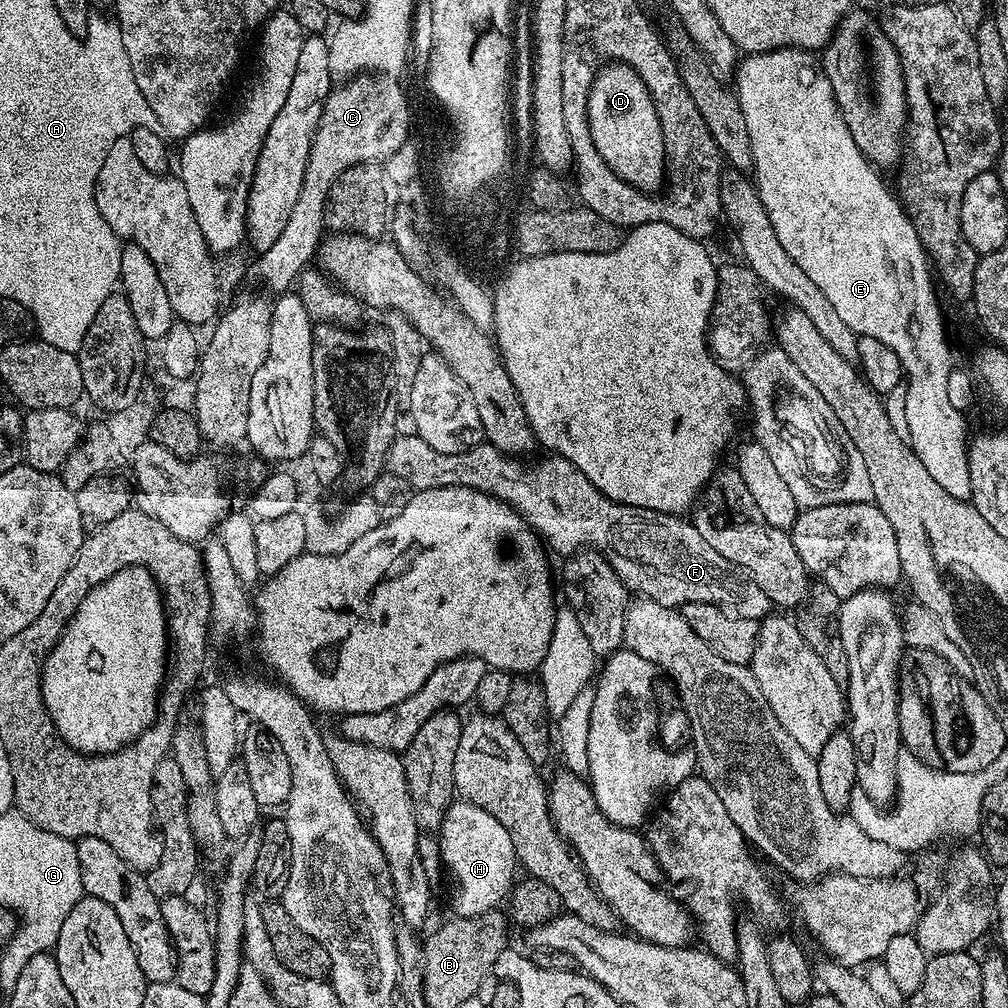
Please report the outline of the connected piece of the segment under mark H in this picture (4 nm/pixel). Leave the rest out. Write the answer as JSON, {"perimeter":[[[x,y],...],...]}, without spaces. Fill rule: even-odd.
{"perimeter":[[[466,799],[453,802],[444,815],[438,839],[443,867],[446,872],[448,868],[457,884],[452,892],[452,908],[456,916],[481,916],[499,909],[500,903],[509,899],[518,861],[506,826],[502,826],[494,814],[486,814],[482,806],[474,806]]]}

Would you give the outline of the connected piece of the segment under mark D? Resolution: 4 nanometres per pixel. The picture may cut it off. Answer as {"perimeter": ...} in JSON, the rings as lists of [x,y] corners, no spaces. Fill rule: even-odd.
{"perimeter":[[[613,62],[596,73],[588,95],[588,125],[590,138],[594,138],[598,154],[602,154],[606,166],[610,166],[618,178],[637,188],[641,194],[652,194],[665,187],[668,155],[664,149],[662,126],[646,82],[642,82],[642,78],[631,66]]]}

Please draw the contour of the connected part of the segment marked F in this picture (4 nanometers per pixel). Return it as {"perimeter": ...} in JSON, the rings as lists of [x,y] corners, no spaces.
{"perimeter":[[[400,434],[390,446],[386,468],[405,479],[414,490],[461,484],[497,496],[505,504],[511,504],[560,558],[587,548],[601,552],[629,593],[665,604],[667,608],[706,602],[743,620],[757,622],[773,611],[766,590],[754,582],[752,575],[722,558],[683,515],[614,502],[566,458],[555,454],[545,457],[523,468],[508,453],[487,442],[459,454],[442,454],[426,446],[420,436]]]}

